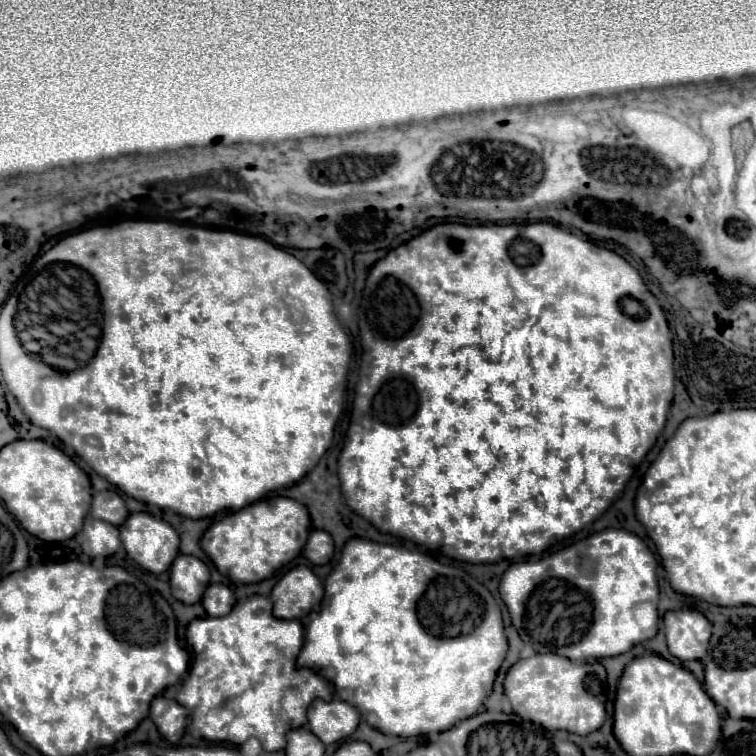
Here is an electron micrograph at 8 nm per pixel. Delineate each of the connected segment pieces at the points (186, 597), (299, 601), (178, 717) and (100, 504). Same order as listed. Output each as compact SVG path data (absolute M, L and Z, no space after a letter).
M179 555L171 565L171 591L173 597L191 605L201 601L203 591L209 585L207 565L191 555Z
M309 567L289 569L273 587L273 615L279 619L301 619L315 611L323 599L323 585Z
M155 697L151 703L151 719L157 725L159 733L169 741L169 743L179 743L187 721L189 721L189 711L179 705L175 699L167 697Z
M99 491L93 495L93 503L91 503L91 515L113 523L113 525L121 525L123 519L129 515L123 499L119 497L119 493L115 491Z

